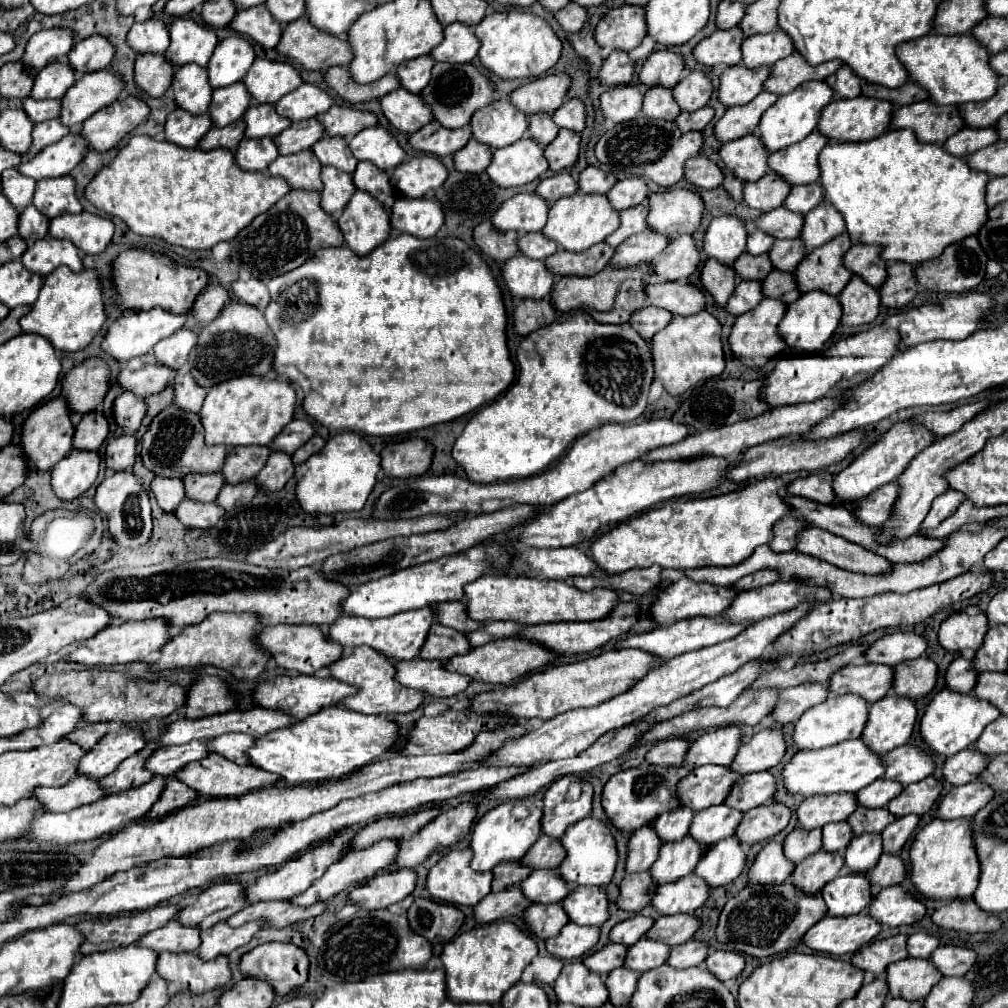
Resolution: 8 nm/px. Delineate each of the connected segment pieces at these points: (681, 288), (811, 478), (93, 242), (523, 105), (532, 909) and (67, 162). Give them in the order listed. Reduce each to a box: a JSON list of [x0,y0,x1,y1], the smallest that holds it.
[[646,281,706,315],[788,471,840,505],[48,213,114,255],[510,75,568,117],[522,903,568,939],[18,135,88,181]]

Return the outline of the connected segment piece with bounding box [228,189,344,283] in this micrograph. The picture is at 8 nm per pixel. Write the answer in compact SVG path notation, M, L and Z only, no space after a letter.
M290 191L272 209L258 215L248 227L244 227L230 245L230 261L248 271L254 279L268 283L272 277L288 273L298 265L304 265L318 249L340 247L344 243L336 223L320 207L320 193L316 191Z

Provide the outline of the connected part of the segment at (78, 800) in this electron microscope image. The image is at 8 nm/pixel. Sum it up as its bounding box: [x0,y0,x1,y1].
[34,777,104,813]

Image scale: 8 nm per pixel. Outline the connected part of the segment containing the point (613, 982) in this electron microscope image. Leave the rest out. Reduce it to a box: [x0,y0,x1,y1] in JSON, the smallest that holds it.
[604,967,640,1005]

